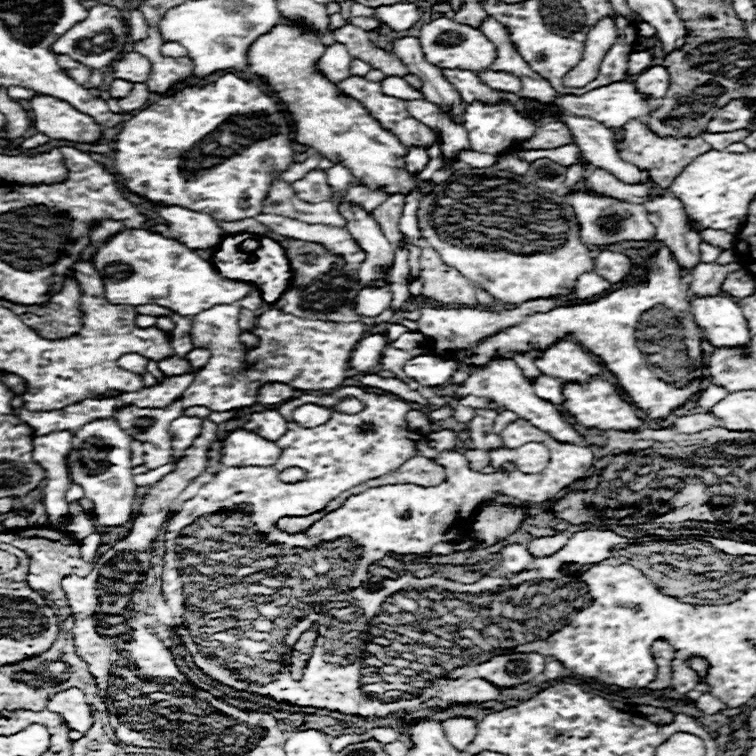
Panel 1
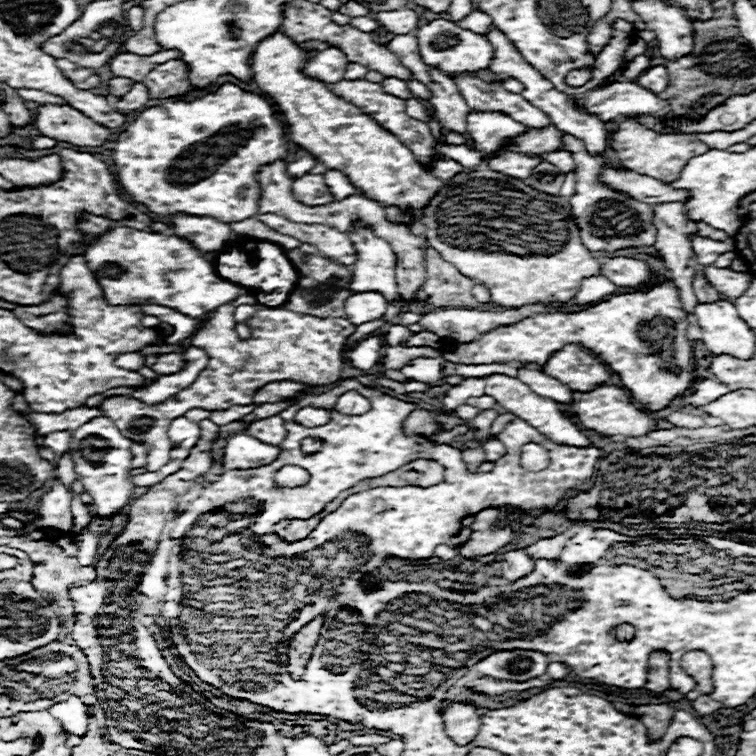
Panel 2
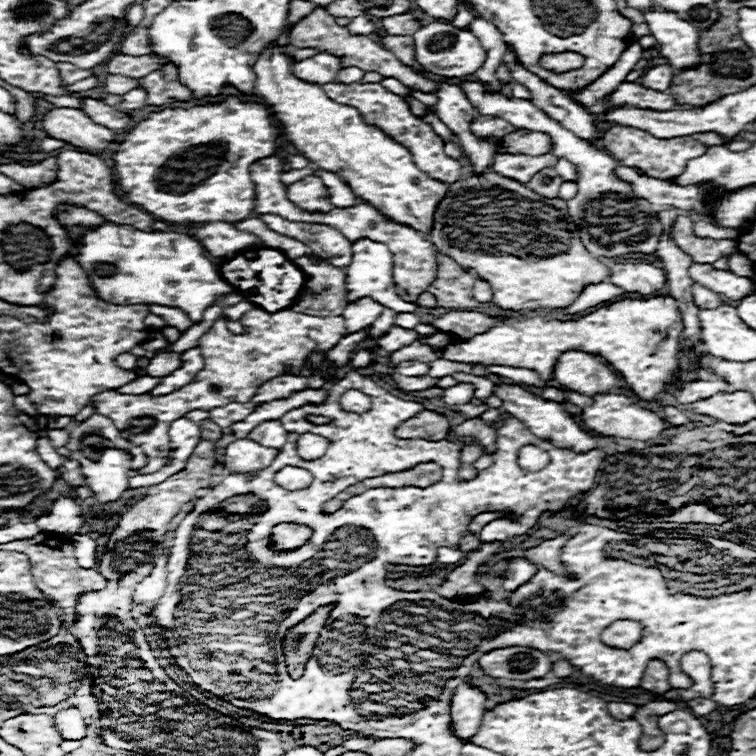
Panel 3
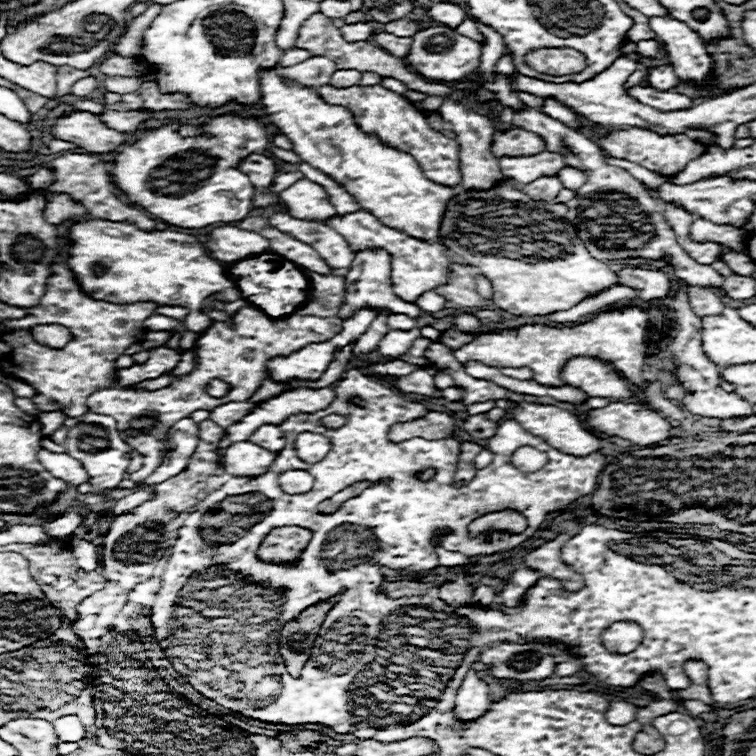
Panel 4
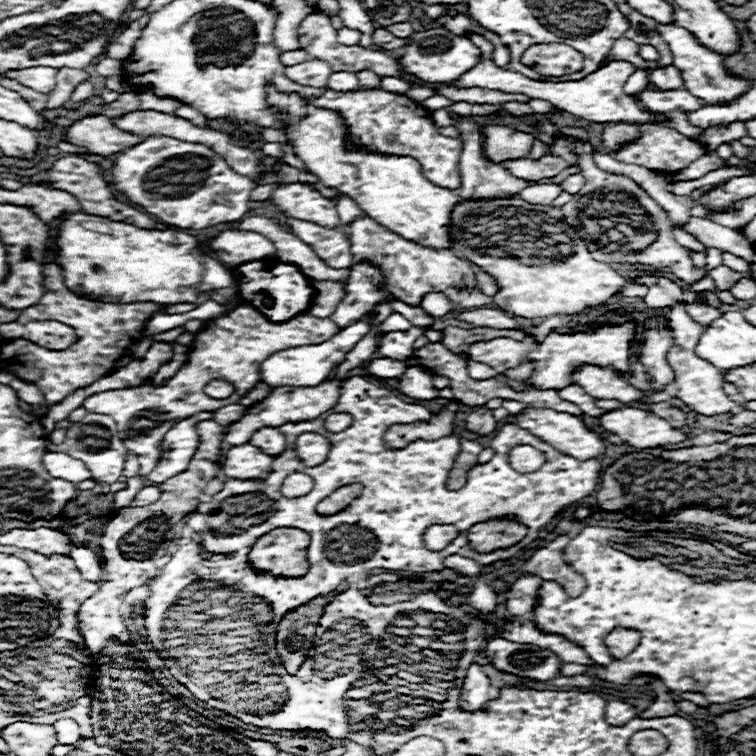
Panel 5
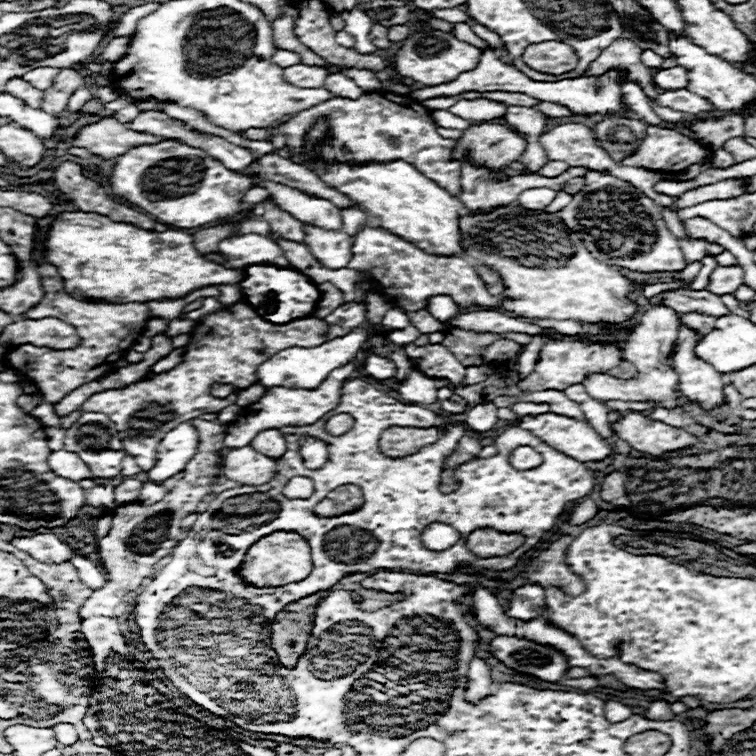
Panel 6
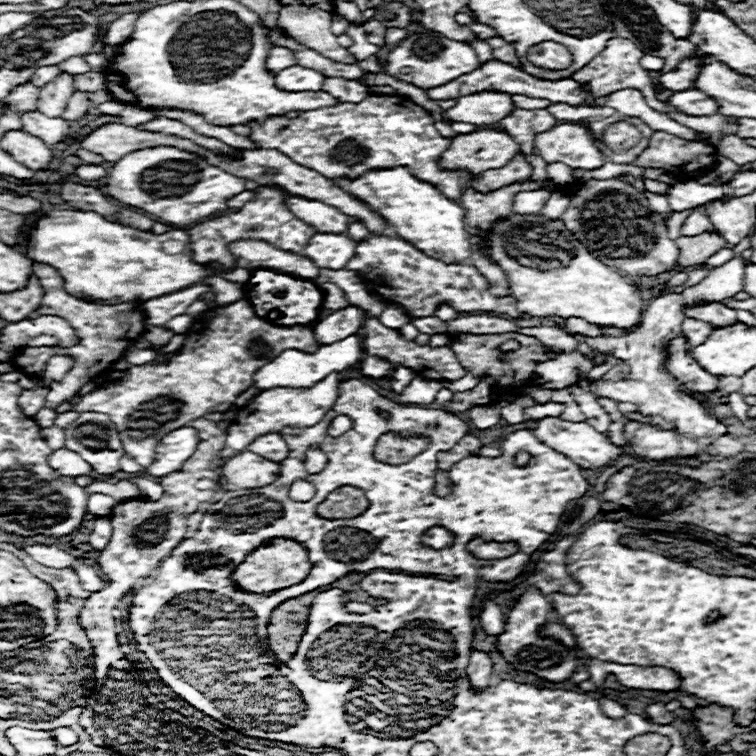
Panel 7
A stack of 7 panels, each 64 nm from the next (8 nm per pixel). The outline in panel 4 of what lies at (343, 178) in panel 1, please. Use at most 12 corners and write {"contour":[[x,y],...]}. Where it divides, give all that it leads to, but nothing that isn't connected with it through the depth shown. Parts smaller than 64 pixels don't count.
{"contour":[[302,162],[290,166],[320,182],[338,214],[356,212],[360,204],[336,180]]}

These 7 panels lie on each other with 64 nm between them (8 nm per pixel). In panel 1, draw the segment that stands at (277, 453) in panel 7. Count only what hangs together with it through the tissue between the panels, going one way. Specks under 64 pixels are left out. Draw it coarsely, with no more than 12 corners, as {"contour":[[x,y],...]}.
{"contour":[[276,408],[252,412],[244,428],[276,442],[286,420]]}

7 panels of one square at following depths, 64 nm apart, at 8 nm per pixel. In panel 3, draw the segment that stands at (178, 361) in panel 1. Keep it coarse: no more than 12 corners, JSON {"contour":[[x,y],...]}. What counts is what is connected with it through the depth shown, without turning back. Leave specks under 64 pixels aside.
{"contour":[[160,352],[140,376],[162,378],[180,368],[178,352]]}

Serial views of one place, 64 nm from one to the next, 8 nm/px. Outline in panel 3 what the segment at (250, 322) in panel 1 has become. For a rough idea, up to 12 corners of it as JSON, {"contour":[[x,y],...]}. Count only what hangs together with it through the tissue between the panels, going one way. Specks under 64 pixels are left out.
{"contour":[[252,302],[228,306],[228,318],[240,320],[246,312],[256,308]]}

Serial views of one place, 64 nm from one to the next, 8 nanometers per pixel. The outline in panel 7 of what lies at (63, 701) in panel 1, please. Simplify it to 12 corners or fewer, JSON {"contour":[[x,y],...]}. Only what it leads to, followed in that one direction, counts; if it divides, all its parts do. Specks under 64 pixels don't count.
{"contour":[[56,728],[60,746],[78,742],[78,734],[72,728]]}

